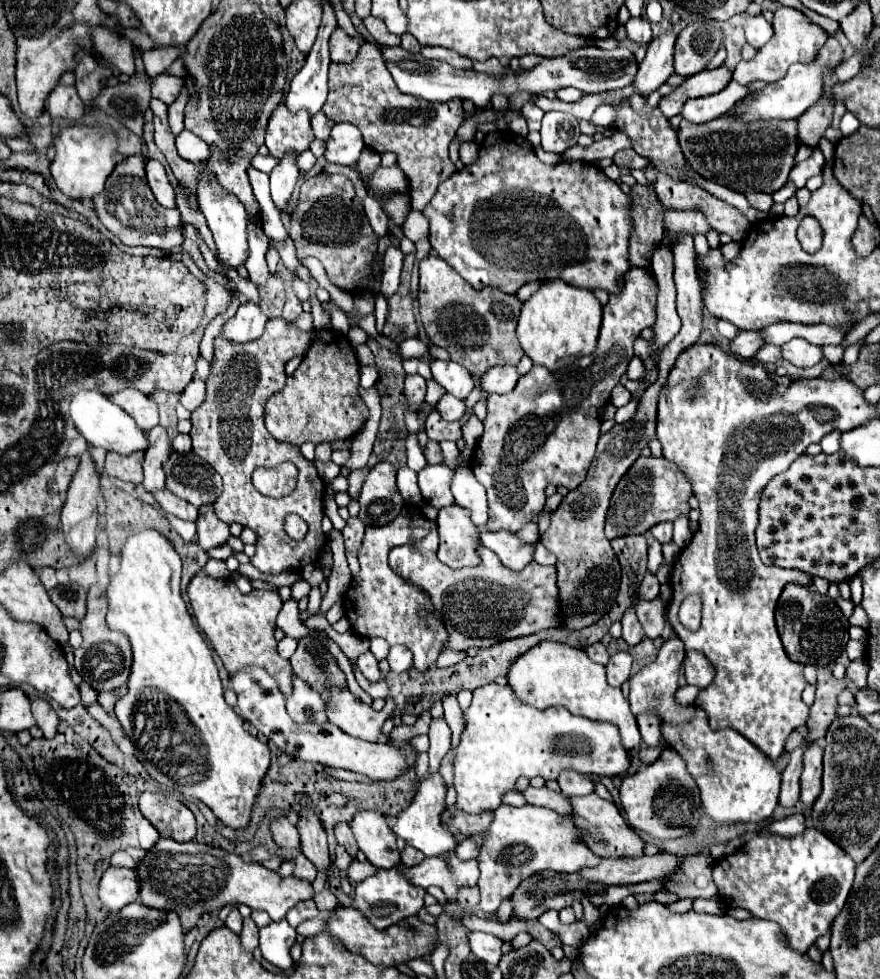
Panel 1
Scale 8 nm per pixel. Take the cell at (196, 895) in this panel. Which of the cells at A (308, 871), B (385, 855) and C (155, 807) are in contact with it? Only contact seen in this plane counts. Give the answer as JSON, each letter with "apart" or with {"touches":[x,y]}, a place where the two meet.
{"A":{"touches":[301,879]},"B":"apart","C":{"touches":[175,840]}}

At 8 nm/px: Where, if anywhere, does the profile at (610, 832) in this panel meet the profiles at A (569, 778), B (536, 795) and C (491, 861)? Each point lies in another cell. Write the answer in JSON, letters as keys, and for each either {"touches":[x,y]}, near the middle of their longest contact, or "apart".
{"A":{"touches":[581,795]},"B":{"touches":[570,804]},"C":{"touches":[582,840]}}

